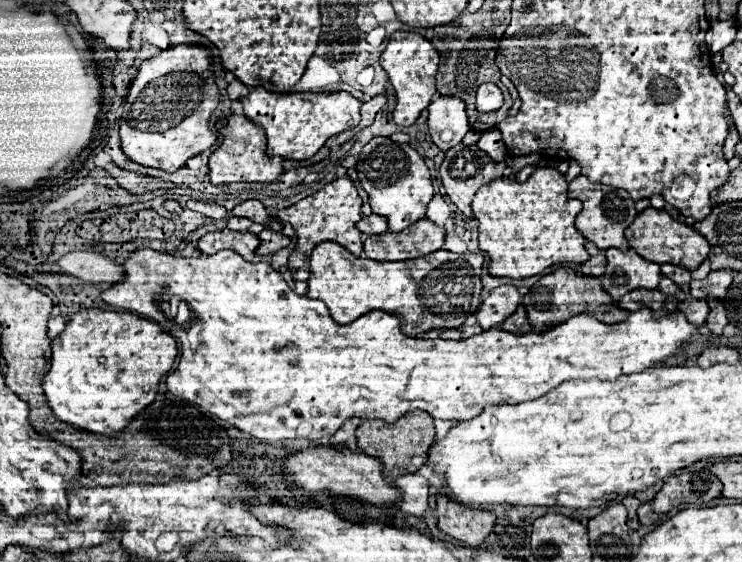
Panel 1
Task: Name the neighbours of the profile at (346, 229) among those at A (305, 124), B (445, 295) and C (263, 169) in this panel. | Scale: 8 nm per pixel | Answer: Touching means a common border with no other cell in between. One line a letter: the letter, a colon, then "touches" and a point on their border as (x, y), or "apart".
A: apart
B: touches (340, 244)
C: apart

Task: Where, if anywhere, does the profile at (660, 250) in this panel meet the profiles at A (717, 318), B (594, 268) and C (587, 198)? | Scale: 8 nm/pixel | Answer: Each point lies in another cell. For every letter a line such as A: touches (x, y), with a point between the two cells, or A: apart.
A: apart
B: apart
C: touches (626, 229)

